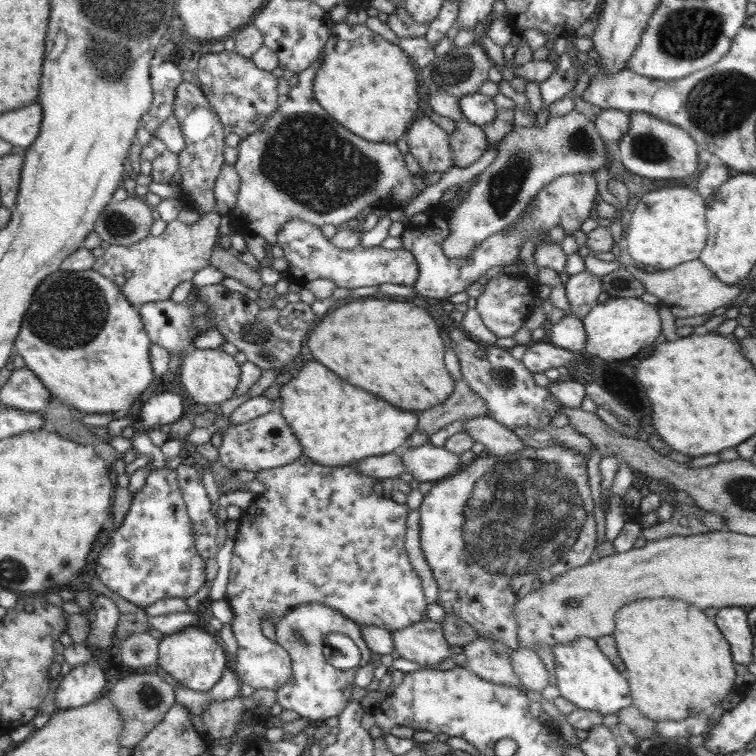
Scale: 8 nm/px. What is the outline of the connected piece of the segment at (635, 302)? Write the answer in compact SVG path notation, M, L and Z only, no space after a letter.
M633 297L609 298L605 302L597 303L582 319L582 325L588 338L585 343L585 353L601 360L634 357L642 348L654 345L656 338L661 334L657 306L646 304L641 299Z

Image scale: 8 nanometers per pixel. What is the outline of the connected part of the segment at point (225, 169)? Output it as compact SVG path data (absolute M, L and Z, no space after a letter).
M225 163L220 167L215 187L215 208L221 215L230 215L231 210L236 206L239 193L240 179L234 165Z

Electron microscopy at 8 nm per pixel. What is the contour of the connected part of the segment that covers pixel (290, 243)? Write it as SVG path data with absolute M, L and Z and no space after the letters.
M292 218L282 226L277 243L289 262L289 268L286 269L289 282L305 284L317 279L332 280L337 288L352 291L386 283L401 285L408 290L418 281L418 263L408 250L402 247L386 249L382 246L364 248L360 245L348 250L338 249L330 244L320 227L298 218Z

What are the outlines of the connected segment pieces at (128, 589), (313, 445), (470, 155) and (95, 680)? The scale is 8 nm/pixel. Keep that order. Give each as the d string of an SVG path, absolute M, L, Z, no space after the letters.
M152 469L144 487L133 494L130 509L120 527L114 530L110 542L100 550L96 575L110 590L143 609L160 599L187 599L206 582L206 564L195 548L196 540L192 538L192 524L178 487L176 469Z
M318 362L299 363L291 376L296 378L280 388L282 417L296 434L303 454L318 464L338 467L366 456L394 453L417 428L416 412L402 412L374 394L346 384Z
M466 117L455 121L456 129L449 134L450 152L452 152L452 162L454 167L464 168L476 162L488 148L486 136L482 132L482 127L472 124Z
M96 659L72 668L55 690L57 710L78 708L102 697L108 689L104 670Z

